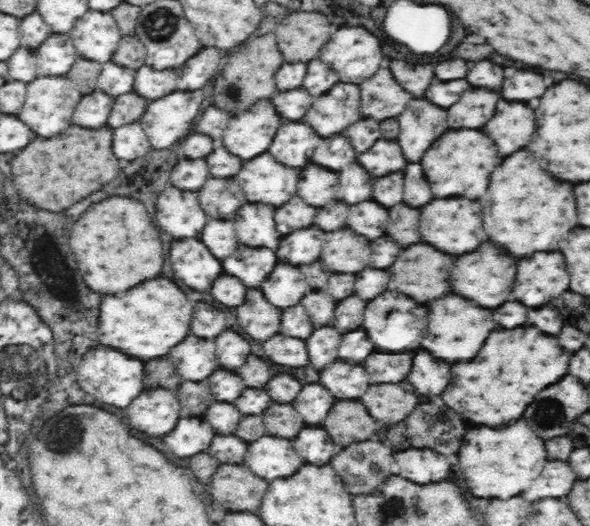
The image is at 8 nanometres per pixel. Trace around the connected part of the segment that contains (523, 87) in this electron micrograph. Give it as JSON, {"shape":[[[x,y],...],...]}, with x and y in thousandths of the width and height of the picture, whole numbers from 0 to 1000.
{"shape":[[[871,135],[871,143],[858,146],[851,158],[851,184],[864,196],[871,192],[898,192],[915,184],[925,173],[919,146],[898,135]]]}

